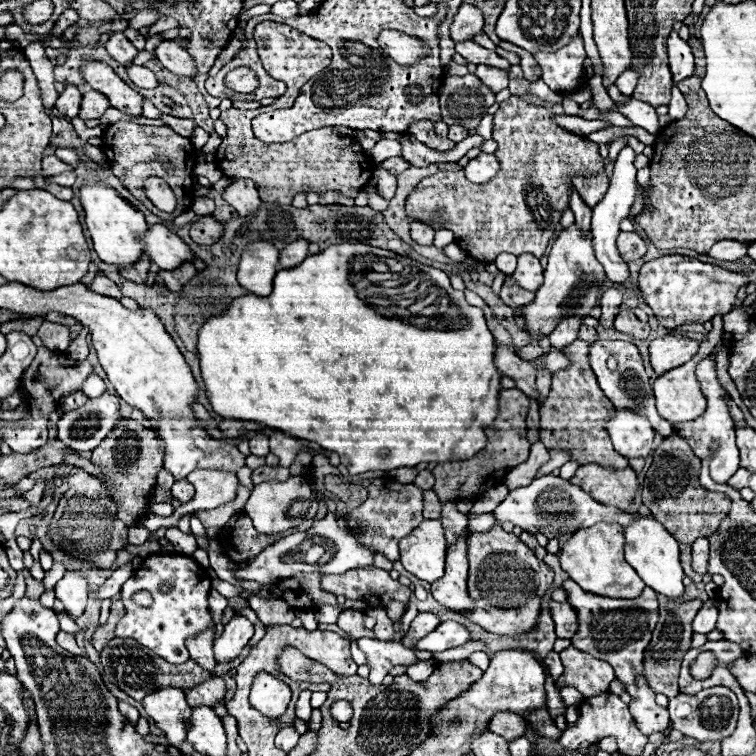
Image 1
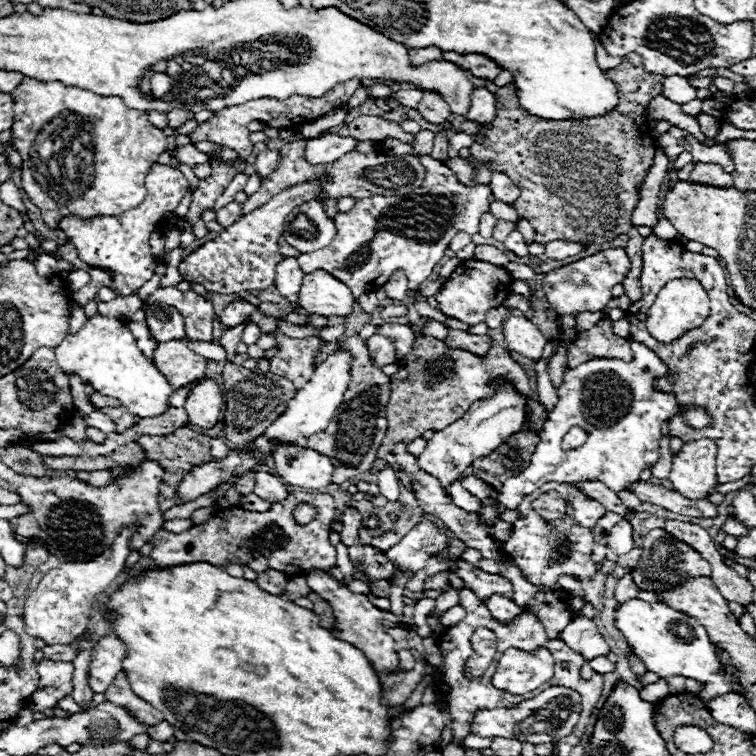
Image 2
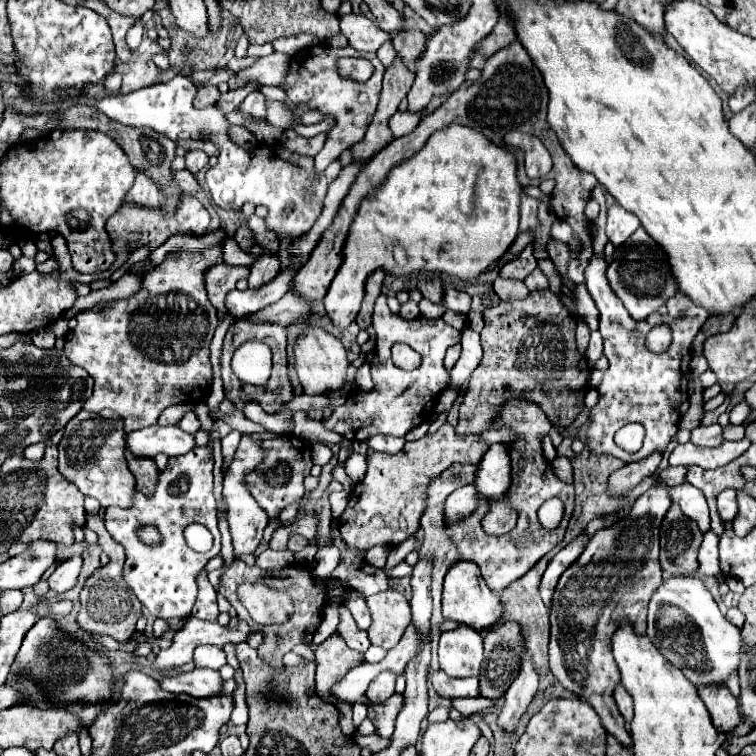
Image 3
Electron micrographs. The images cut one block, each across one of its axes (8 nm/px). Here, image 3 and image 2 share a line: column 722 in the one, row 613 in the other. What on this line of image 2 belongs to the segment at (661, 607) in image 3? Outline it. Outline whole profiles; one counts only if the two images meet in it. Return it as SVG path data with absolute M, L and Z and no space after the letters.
M634 598L616 608L614 620L624 640L634 648L650 672L660 678L686 676L704 684L704 690L700 692L700 700L704 704L716 696L738 692L740 680L730 656L726 652L718 652L718 646L708 638L704 626L684 612L678 612L666 604L650 604Z

